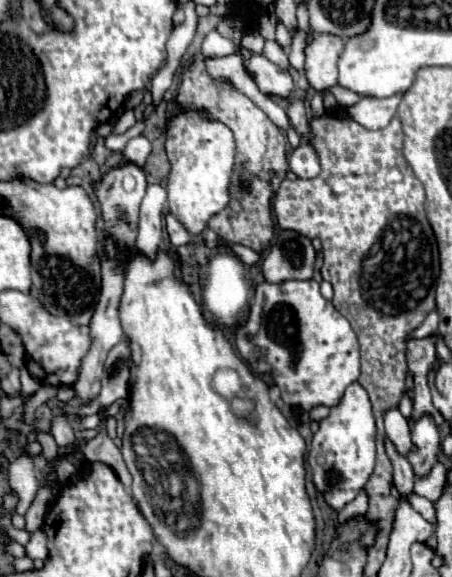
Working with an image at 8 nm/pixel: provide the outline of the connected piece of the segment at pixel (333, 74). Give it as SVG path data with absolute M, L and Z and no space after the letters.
M321 34L307 42L305 74L315 90L327 90L337 84L337 60L343 52L343 40L331 34Z

